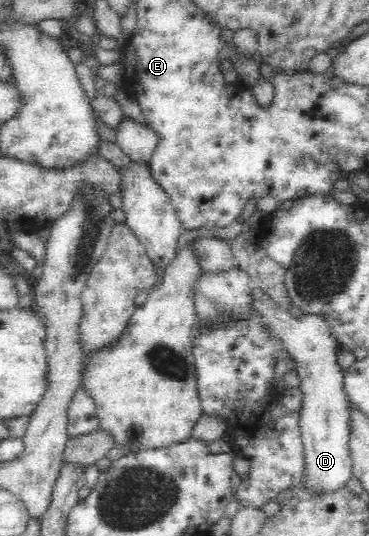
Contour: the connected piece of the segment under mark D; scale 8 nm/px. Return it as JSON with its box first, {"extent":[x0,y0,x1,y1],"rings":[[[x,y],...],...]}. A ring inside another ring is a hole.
{"extent":[252,284,352,494],"rings":[[[255,284],[252,287],[252,307],[255,311],[258,311],[263,317],[266,317],[269,320],[269,329],[271,329],[272,333],[275,333],[276,337],[283,339],[284,341],[284,351],[290,352],[291,359],[294,359],[297,366],[298,375],[302,378],[300,388],[303,391],[303,402],[301,405],[300,412],[300,427],[301,427],[301,440],[303,441],[303,454],[305,457],[305,471],[303,473],[303,483],[304,490],[306,492],[310,492],[310,494],[329,494],[330,492],[338,491],[340,488],[343,488],[348,481],[352,478],[352,458],[350,455],[350,450],[348,449],[348,439],[350,437],[350,432],[348,431],[348,399],[347,393],[344,389],[343,377],[342,377],[342,369],[338,366],[338,361],[336,360],[337,355],[337,341],[334,336],[332,336],[332,330],[324,324],[324,320],[322,320],[322,316],[312,316],[308,314],[302,314],[300,319],[294,319],[294,317],[290,316],[288,310],[281,309],[278,305],[276,305],[270,296],[267,295],[263,289],[256,286]]]}

